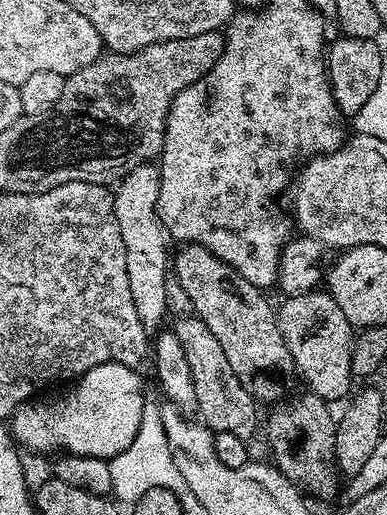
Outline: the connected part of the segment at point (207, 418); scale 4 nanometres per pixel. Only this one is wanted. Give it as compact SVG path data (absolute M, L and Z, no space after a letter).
M194 316L175 318L173 329L177 340L181 340L181 348L189 360L189 368L193 372L193 385L197 391L197 414L204 426L215 434L233 432L233 436L241 436L244 440L251 440L255 429L260 429L261 418L255 415L257 403L255 397L245 392L245 384L237 380L229 359L217 336L209 332L209 324L205 320Z

